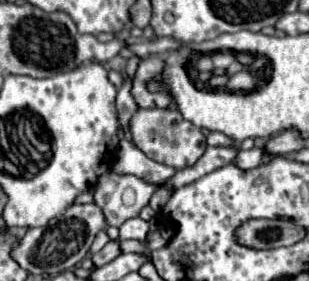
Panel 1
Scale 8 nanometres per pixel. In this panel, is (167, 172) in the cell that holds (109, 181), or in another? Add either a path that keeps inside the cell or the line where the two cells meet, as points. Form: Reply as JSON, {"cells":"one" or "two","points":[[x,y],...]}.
{"cells":"two","points":[[112,168],[116,169],[118,174],[137,176],[140,180],[152,183],[157,187]]}

